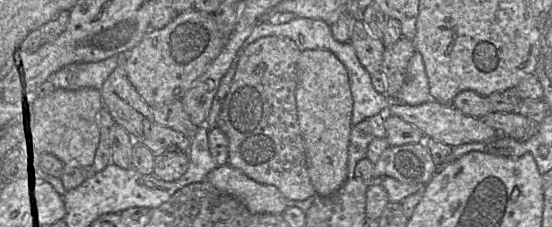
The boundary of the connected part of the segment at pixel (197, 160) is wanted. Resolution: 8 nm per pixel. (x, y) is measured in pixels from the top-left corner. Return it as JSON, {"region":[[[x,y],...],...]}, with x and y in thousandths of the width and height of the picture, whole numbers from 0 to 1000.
{"region":[[[373,555],[359,559],[353,599],[346,612],[342,731],[328,784],[301,802],[274,767],[274,780],[259,780],[259,797],[266,811],[279,802],[297,824],[301,846],[317,850],[339,815],[371,797],[377,762],[397,731],[379,665],[377,581],[379,568]]]}

